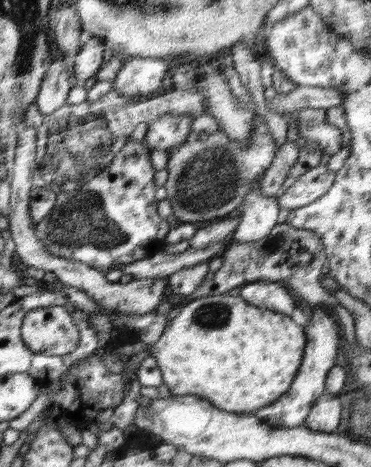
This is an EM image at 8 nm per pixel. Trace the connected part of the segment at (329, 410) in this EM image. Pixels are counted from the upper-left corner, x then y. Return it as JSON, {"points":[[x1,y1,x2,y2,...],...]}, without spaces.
{"points":[[330,394,321,396,309,413,304,427,314,432,331,433,342,421,342,404,340,399]]}

